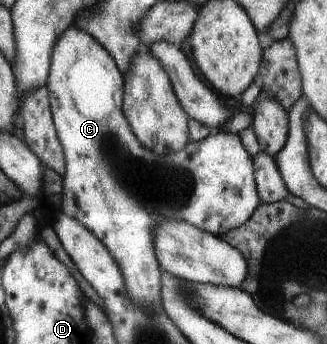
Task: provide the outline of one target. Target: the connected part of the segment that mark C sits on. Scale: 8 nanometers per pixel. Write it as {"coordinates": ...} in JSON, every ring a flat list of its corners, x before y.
{"coordinates":[[68,29,60,41,56,41,56,49,52,53,52,65,50,65,50,73,48,73,48,81,46,81,46,87,48,88,48,97,50,100,50,107,52,110,52,117,54,125,58,133,58,139,64,149,64,157,66,161,66,169,62,174,62,191,60,193,62,197,61,210,64,213,68,213,70,217,74,217,78,223,82,223,84,227,88,227,96,237,108,248,108,251,112,254,112,257,116,259,122,275,124,278,124,285,126,285,126,291,130,295,132,301,136,301,140,307,146,307,146,309,154,309,158,305,162,305,162,291,160,291,160,275,161,267,156,259,156,249,154,249,154,231,158,225,170,221,170,219,176,219,176,221,186,221,198,229,204,229,216,237,244,225,245,221,248,221,249,217,252,217,252,213,258,209,260,205,260,197,258,197,258,189,256,189,256,180,254,179,254,158,250,157,244,149,240,134,232,135,232,133,224,133,224,131,212,132,208,137,198,142,188,142,188,145,184,145,184,149,176,151,176,153,154,153,152,149,146,149,134,135,130,123,123,112,123,87,124,78,116,61,110,52,94,39,94,37,86,35,86,33,80,33,76,29]]}

